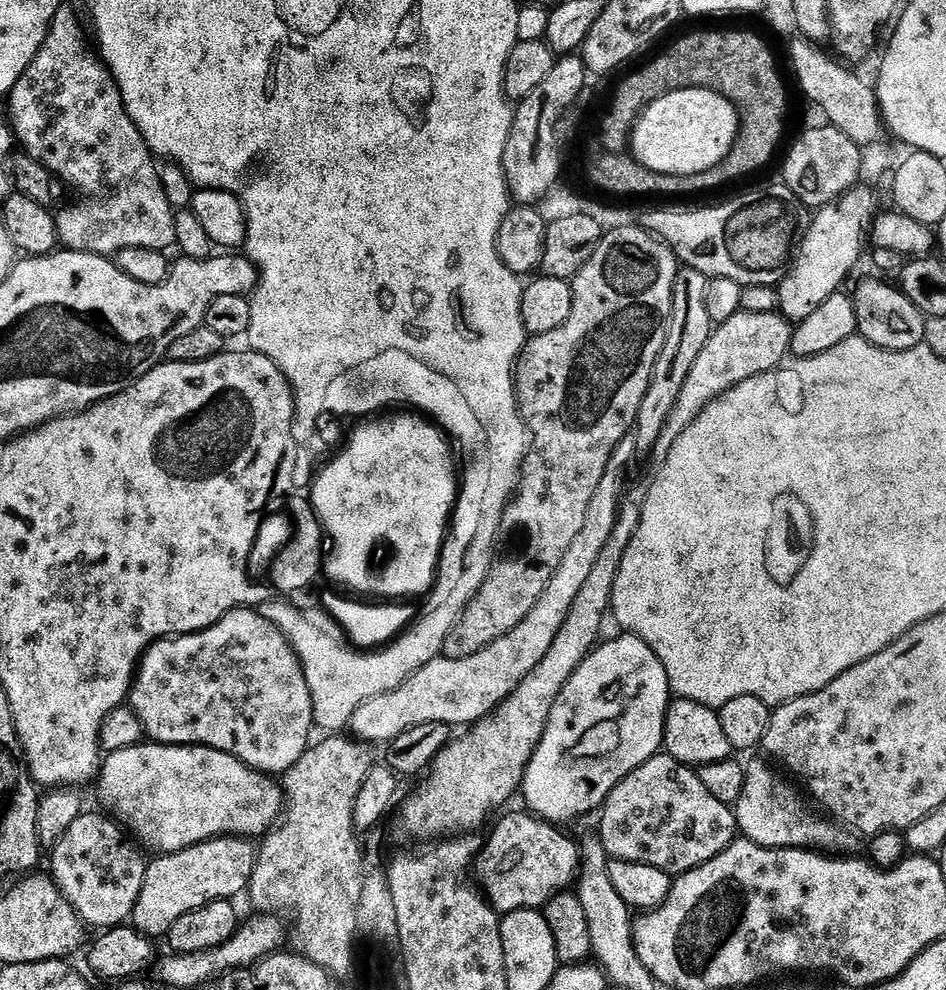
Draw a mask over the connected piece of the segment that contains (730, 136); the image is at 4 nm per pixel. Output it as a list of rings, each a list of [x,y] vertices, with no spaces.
[[[687,88],[654,101],[640,113],[630,133],[632,159],[663,176],[693,176],[718,166],[740,133],[737,105],[718,93],[711,88]]]

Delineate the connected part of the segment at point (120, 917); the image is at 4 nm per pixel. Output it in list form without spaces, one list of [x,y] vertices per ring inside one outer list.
[[[85,811],[72,823],[70,830],[66,830],[66,834],[62,834],[62,838],[51,845],[50,879],[81,925],[89,924],[90,927],[96,928],[95,930],[107,930],[123,925],[131,917],[138,902],[138,894],[142,894],[146,859],[144,860],[143,856],[145,853],[129,839],[125,829],[107,815],[96,812]]]

